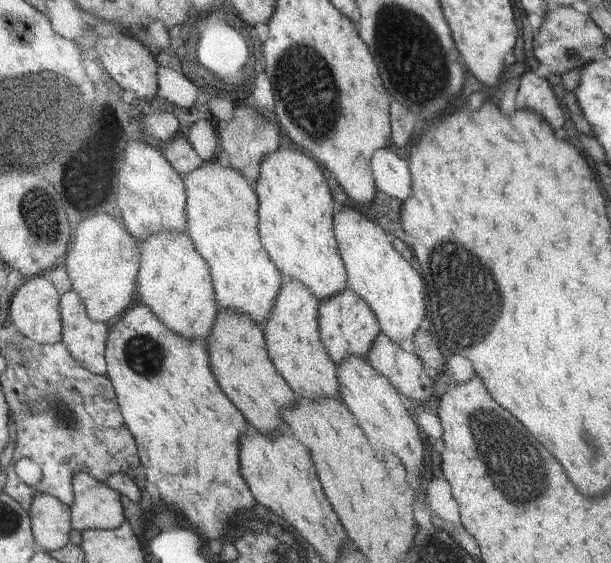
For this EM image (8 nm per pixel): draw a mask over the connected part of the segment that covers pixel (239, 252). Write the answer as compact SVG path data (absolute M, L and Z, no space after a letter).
M218 153L184 174L189 198L189 228L186 233L209 265L220 309L246 312L254 322L264 326L277 304L284 278L280 280L278 268L260 244L260 229L256 228L259 204L256 204L257 194L248 181L233 165L221 164Z

